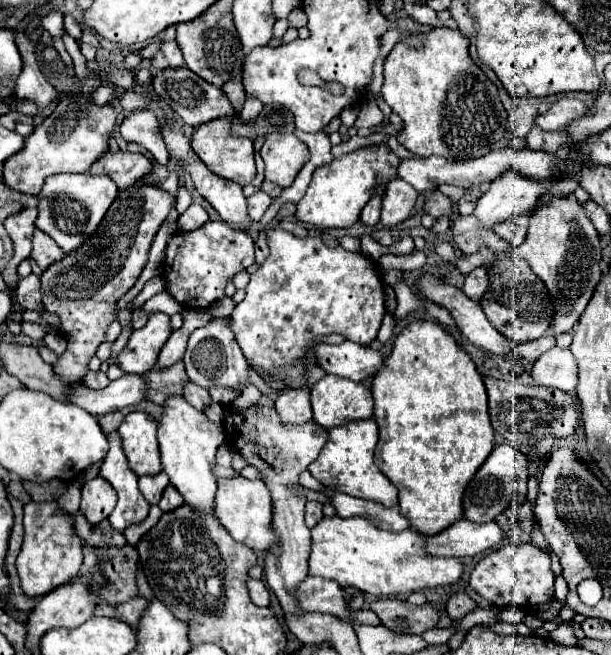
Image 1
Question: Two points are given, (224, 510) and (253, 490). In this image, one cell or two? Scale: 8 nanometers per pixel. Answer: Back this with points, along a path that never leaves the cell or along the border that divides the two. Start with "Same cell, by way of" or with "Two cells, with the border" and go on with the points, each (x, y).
Same cell, by way of (237, 495)

